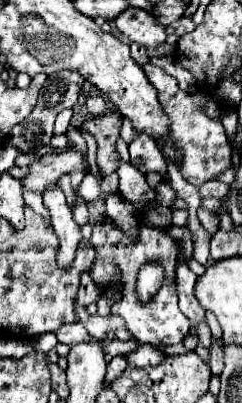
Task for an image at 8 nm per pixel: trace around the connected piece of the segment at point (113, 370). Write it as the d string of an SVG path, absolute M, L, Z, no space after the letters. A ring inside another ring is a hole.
M123 355L113 357L113 359L109 361L109 365L107 365L105 381L107 381L107 383L111 383L113 379L117 379L117 377L123 373L123 369L125 369L125 367L127 367L127 361L125 361L125 357L123 357Z

